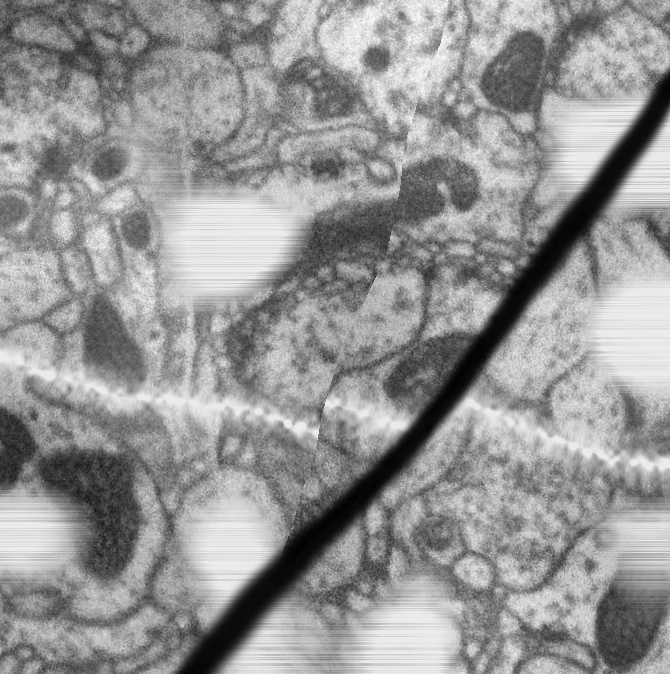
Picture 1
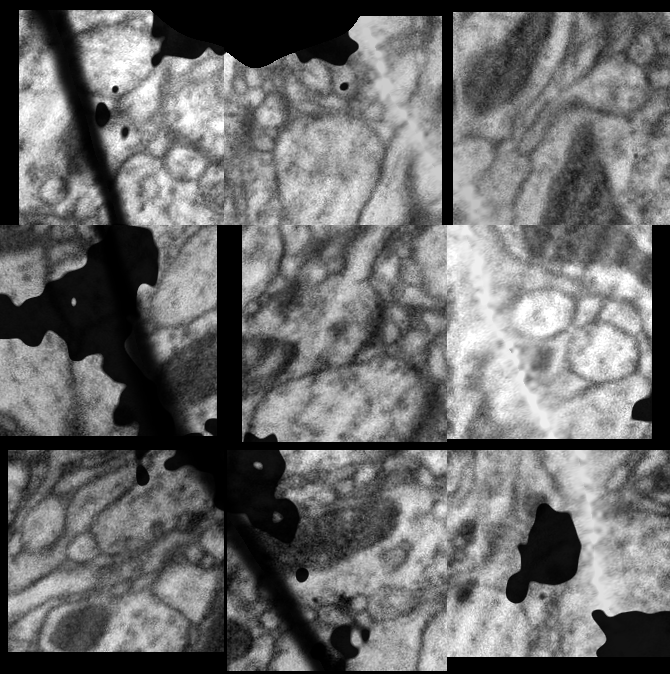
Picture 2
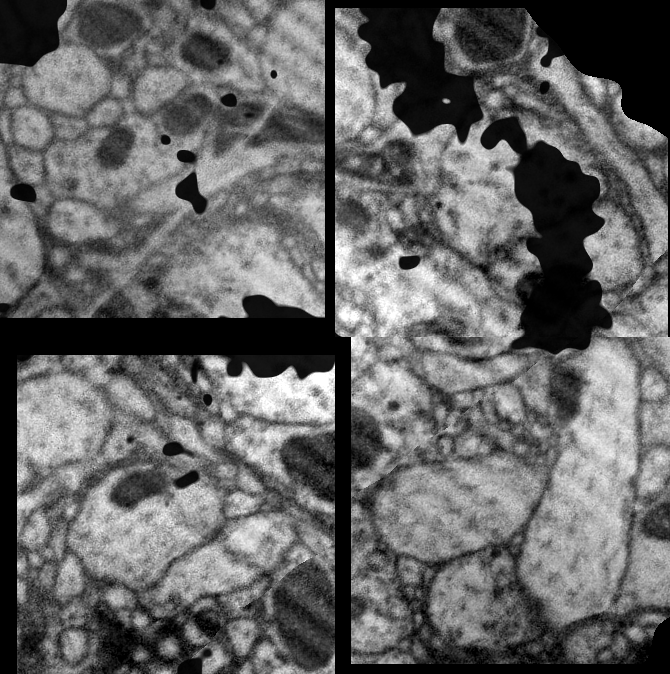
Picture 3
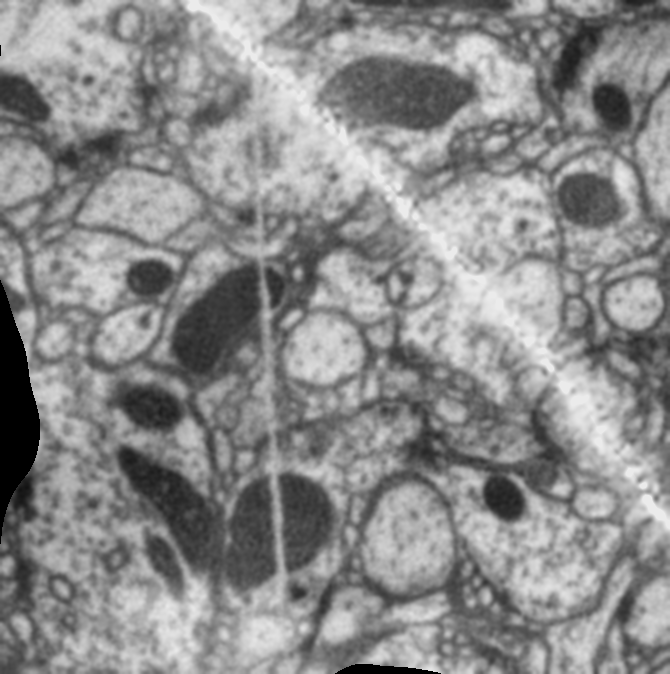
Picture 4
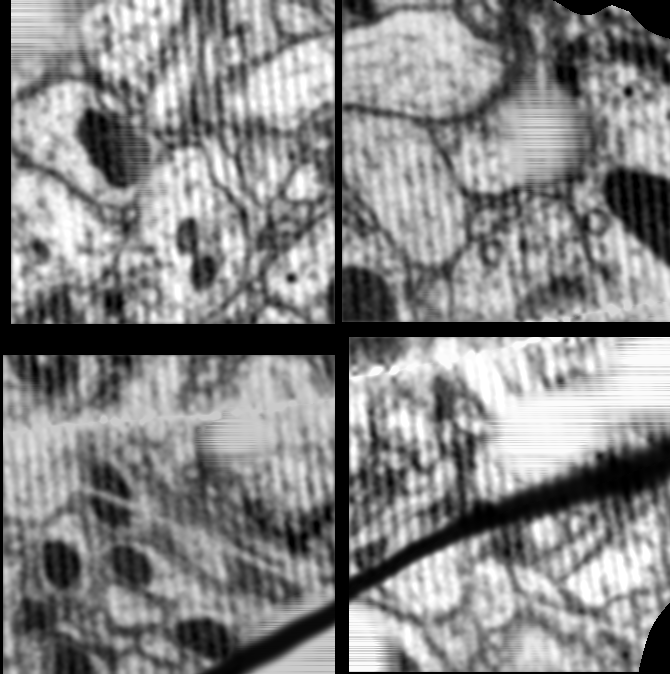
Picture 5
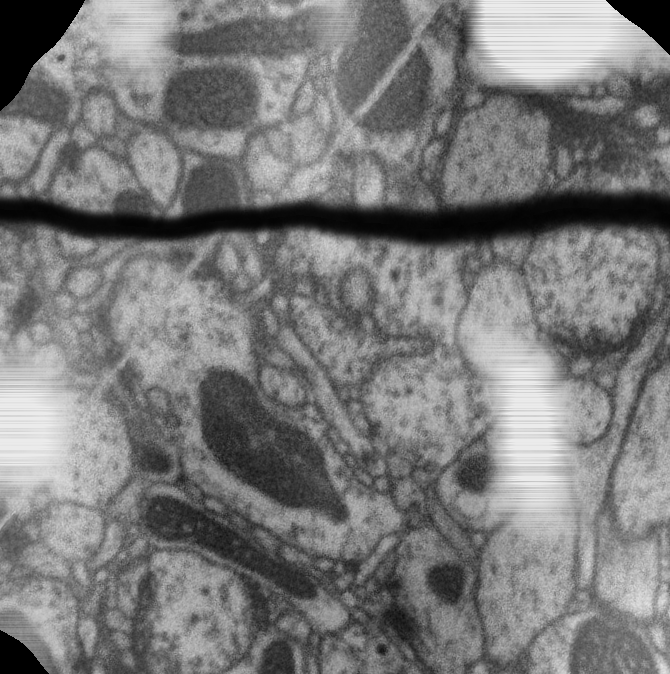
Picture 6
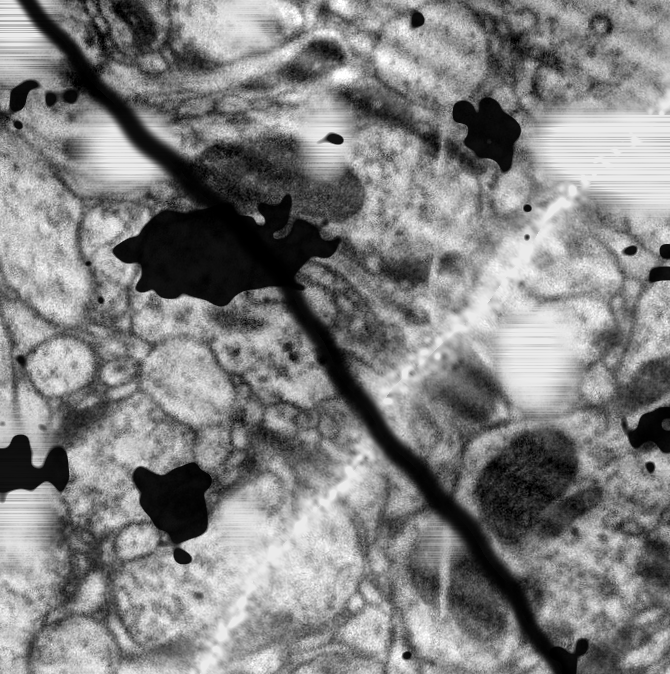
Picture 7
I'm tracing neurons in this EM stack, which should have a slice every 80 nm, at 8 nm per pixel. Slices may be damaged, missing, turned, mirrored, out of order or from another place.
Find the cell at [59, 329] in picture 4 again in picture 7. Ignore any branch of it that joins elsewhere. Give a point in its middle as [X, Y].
[599, 387]

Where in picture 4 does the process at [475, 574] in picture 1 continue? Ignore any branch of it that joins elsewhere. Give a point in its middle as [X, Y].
[598, 505]

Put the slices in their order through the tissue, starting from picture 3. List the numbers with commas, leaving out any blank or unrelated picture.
3, 5, 1, 2, 7, 6, 4

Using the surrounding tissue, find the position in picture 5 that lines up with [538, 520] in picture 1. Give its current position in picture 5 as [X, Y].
[562, 281]

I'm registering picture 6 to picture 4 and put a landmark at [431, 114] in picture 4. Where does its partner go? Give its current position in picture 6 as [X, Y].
[303, 452]

